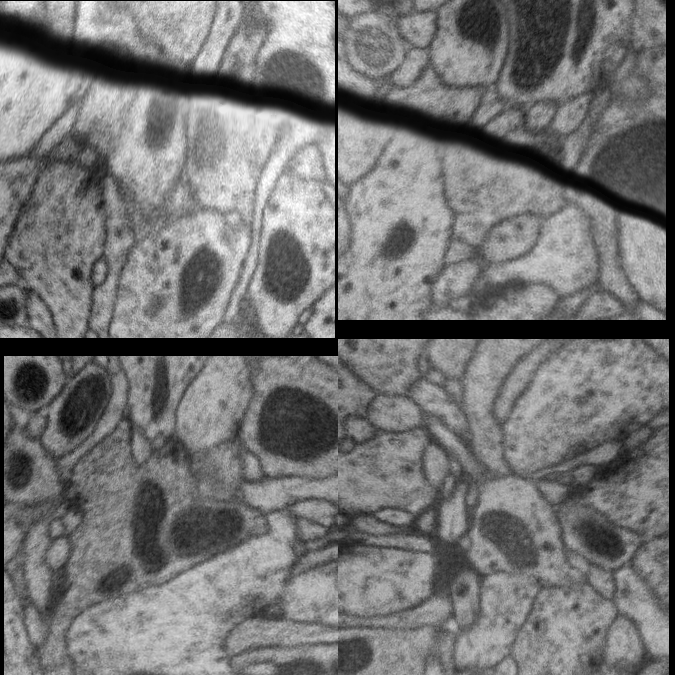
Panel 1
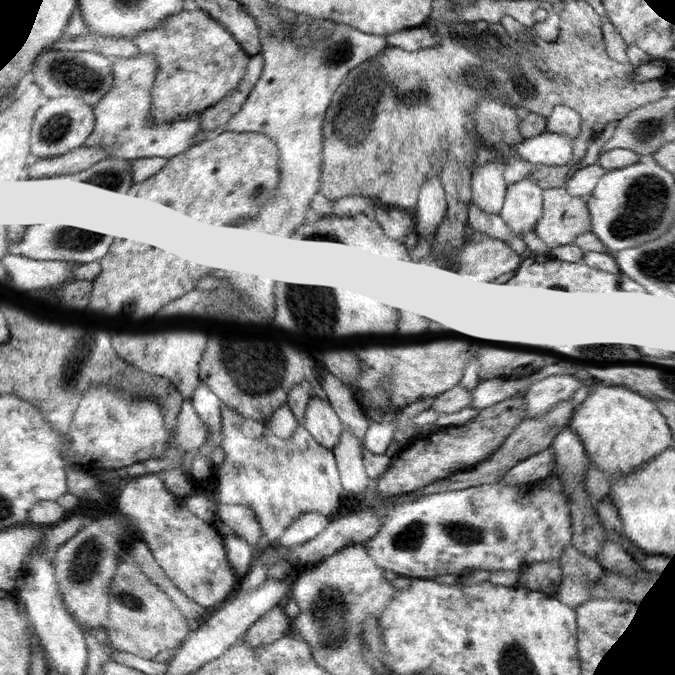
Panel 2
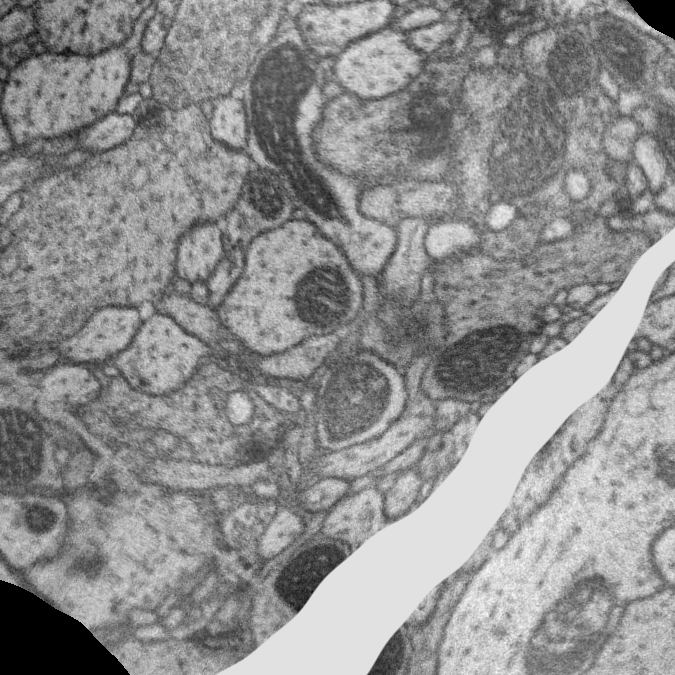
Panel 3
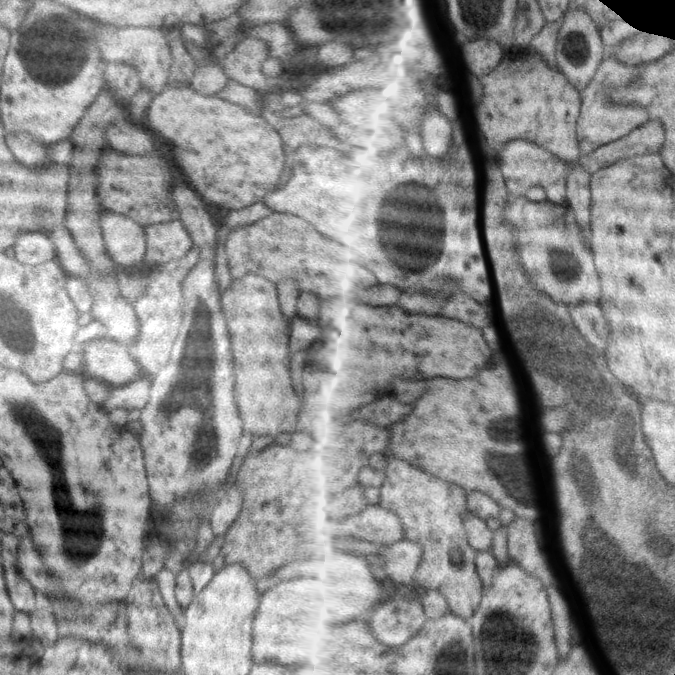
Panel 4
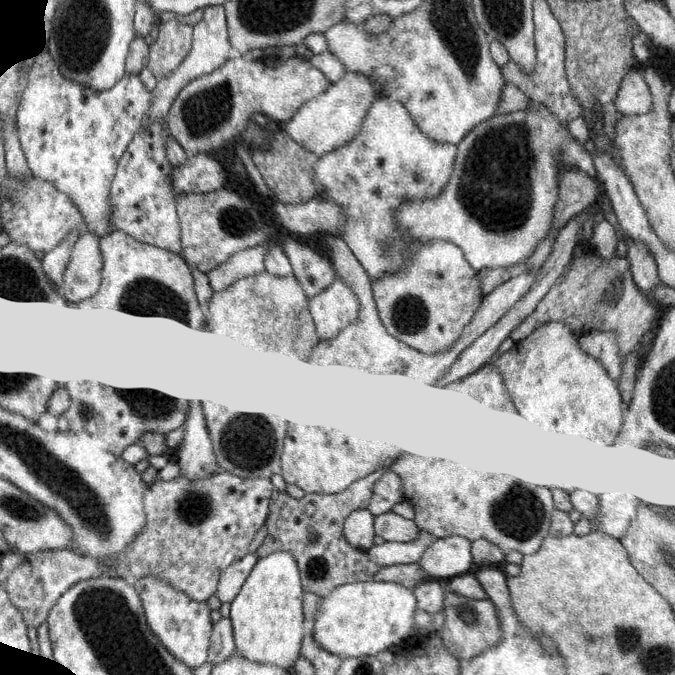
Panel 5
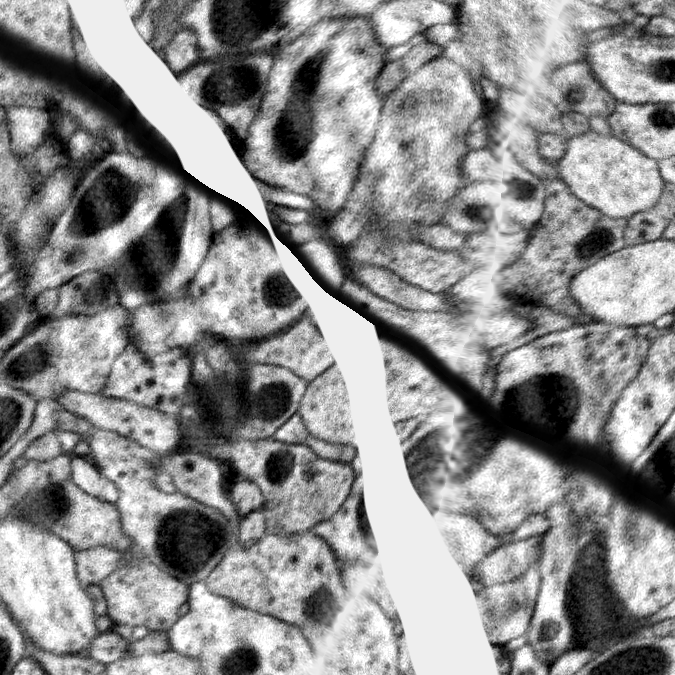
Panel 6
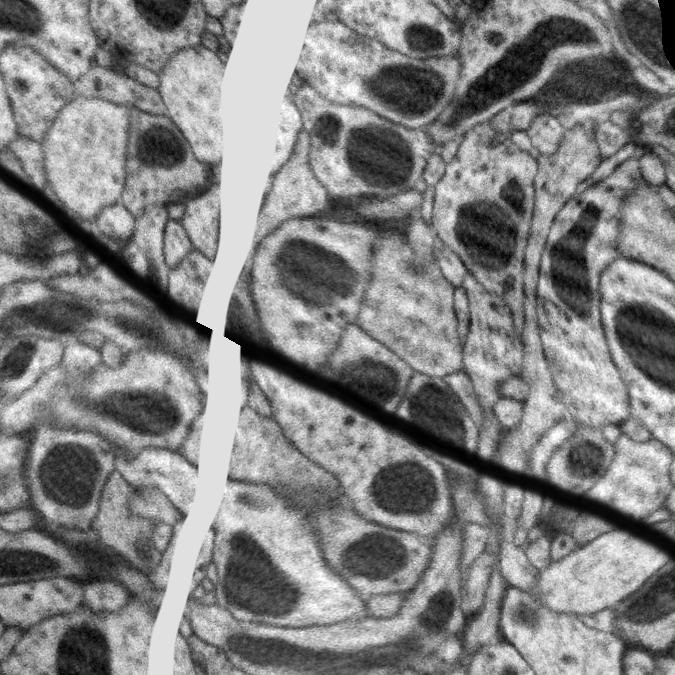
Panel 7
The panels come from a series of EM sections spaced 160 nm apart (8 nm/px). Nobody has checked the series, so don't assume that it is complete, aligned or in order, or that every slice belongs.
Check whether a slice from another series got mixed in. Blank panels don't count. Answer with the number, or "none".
3

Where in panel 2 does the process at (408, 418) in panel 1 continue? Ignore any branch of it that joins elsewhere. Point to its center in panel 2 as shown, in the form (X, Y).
(323, 423)

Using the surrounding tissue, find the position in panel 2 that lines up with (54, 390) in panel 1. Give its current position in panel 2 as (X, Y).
(52, 158)

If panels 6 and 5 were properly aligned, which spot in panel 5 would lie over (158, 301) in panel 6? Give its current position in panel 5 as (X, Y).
(453, 187)

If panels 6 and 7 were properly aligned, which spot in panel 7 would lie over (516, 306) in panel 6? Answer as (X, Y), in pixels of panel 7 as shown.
(271, 202)

